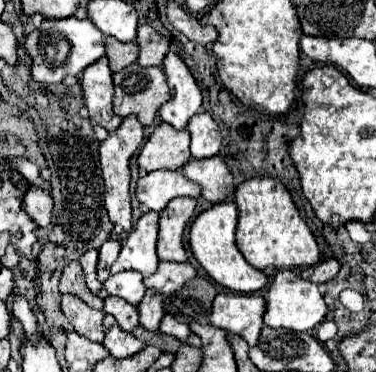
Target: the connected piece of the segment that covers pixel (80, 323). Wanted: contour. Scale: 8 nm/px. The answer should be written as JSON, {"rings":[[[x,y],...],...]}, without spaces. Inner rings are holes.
{"rings":[[[63,295],[61,297],[61,311],[69,319],[69,323],[75,327],[75,331],[91,341],[103,339],[103,327],[101,321],[105,317],[103,311],[87,307],[79,297],[75,295]]]}

